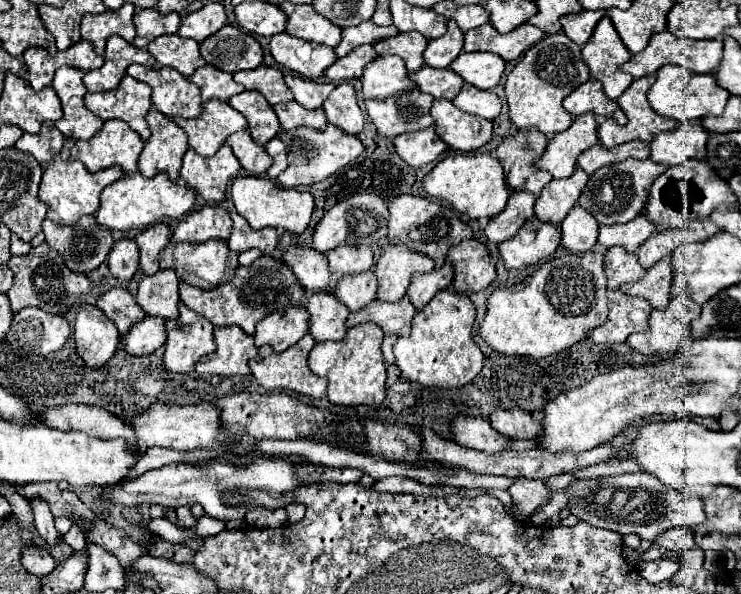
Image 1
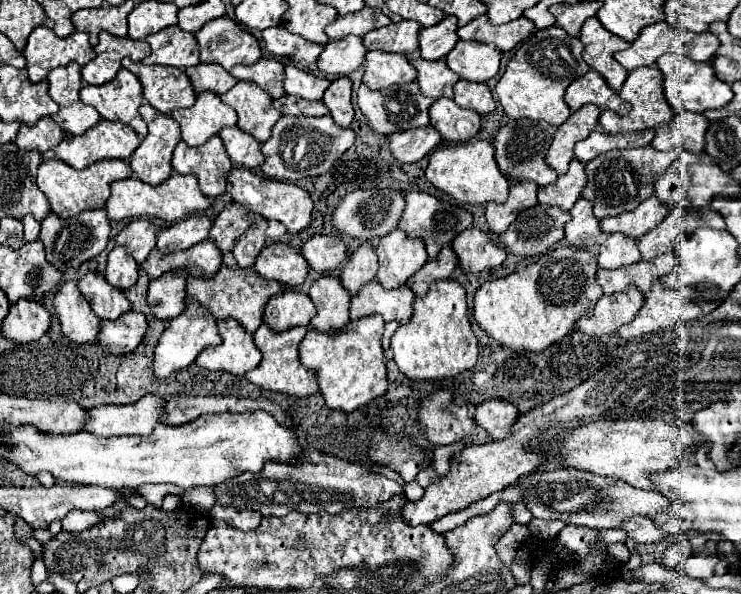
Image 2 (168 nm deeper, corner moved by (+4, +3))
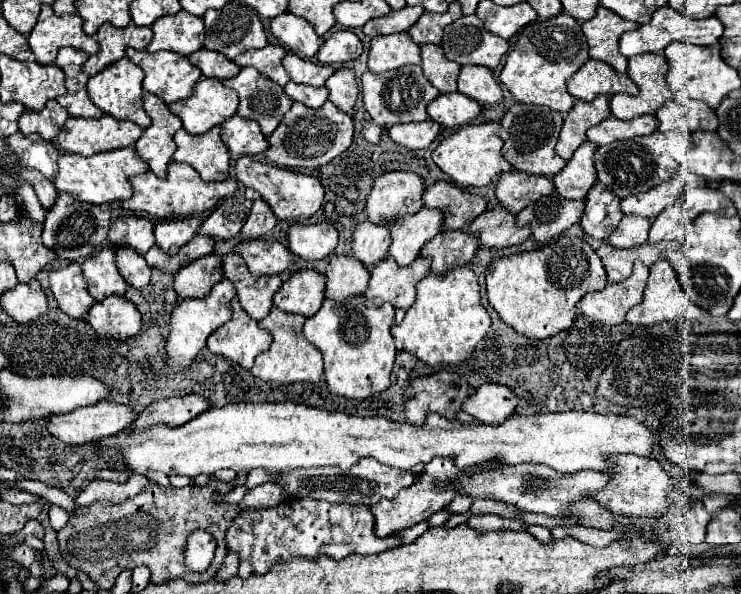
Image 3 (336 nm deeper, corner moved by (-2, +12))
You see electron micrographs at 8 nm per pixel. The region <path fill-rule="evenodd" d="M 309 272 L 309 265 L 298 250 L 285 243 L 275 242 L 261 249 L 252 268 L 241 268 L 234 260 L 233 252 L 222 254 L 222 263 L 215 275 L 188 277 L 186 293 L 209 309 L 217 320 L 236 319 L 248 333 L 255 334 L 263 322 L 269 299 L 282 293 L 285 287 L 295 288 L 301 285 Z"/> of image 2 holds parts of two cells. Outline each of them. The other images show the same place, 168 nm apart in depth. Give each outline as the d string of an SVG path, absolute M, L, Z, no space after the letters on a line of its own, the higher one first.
M282 242L264 246L252 268L264 279L278 281L290 288L301 285L310 272L301 253Z
M233 252L222 254L222 263L217 273L212 277L188 277L186 281L186 293L192 296L198 304L204 305L217 320L232 318L240 325L255 334L261 326L264 318L264 311L269 299L284 291L284 284L278 281L264 279L253 268L241 268L234 260Z

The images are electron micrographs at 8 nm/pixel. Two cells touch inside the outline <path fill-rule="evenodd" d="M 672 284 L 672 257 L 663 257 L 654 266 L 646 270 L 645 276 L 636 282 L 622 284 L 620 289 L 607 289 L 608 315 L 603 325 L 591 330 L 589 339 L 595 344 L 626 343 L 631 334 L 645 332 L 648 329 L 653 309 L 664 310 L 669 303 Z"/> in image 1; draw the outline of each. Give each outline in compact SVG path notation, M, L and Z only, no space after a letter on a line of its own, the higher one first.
M663 257L659 262L656 262L654 266L646 270L645 276L641 277L641 280L636 282L629 282L628 284L622 284L620 289L625 294L633 298L643 298L651 304L653 309L664 310L669 303L670 287L672 284L672 257Z
M607 289L608 315L603 325L591 330L589 339L595 344L626 343L631 334L648 329L651 304L643 298L633 298L621 289Z

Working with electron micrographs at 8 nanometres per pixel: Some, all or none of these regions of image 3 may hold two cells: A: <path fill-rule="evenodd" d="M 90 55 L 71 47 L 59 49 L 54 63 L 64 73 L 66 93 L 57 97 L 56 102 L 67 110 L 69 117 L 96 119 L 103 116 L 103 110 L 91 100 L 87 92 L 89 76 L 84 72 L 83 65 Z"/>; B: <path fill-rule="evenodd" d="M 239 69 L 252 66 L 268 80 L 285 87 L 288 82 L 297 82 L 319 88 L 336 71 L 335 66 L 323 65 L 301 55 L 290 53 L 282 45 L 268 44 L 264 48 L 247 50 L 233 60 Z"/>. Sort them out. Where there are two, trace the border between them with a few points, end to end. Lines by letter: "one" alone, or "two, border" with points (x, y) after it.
A: one
B: two, border (289, 52), (281, 62), (290, 80)

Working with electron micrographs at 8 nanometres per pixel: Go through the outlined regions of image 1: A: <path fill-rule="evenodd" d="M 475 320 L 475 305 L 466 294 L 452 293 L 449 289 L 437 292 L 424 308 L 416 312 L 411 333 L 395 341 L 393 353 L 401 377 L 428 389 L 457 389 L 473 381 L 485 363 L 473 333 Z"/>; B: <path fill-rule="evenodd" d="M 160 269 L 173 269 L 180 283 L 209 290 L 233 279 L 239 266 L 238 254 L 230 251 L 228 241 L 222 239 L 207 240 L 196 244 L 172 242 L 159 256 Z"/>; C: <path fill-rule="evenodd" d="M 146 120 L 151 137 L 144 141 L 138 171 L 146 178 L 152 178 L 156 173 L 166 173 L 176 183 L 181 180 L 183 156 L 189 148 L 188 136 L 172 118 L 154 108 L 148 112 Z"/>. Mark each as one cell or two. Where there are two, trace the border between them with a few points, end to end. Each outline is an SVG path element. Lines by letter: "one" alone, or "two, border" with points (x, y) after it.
A: one
B: one
C: one

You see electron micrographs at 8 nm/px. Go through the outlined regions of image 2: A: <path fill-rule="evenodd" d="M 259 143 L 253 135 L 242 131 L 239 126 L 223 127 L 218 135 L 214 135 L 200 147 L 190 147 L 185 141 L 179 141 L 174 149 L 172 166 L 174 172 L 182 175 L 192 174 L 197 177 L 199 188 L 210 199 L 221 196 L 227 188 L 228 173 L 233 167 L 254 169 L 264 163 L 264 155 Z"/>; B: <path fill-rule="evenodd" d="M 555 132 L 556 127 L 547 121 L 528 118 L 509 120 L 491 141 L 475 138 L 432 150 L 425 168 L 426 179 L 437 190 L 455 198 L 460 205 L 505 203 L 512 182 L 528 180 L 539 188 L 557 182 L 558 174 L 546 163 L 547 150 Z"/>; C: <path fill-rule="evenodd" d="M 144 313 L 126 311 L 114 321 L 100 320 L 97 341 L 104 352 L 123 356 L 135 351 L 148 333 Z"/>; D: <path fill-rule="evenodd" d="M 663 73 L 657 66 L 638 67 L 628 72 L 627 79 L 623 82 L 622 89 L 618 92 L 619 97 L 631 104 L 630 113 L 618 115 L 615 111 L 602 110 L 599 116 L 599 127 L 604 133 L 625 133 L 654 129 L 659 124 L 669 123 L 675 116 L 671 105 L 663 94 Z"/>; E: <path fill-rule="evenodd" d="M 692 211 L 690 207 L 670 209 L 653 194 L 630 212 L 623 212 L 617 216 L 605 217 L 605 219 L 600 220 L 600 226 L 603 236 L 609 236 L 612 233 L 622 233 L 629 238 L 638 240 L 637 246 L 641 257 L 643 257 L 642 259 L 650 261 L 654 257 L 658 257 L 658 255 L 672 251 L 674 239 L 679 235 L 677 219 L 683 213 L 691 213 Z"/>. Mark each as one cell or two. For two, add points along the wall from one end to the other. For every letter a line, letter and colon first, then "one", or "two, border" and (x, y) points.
A: two, border (218, 135), (226, 151), (233, 166)
B: two, border (491, 141), (494, 148), (494, 160), (498, 170), (510, 183)
C: one
D: one
E: two, border (670, 209), (654, 227), (645, 232), (638, 240)

